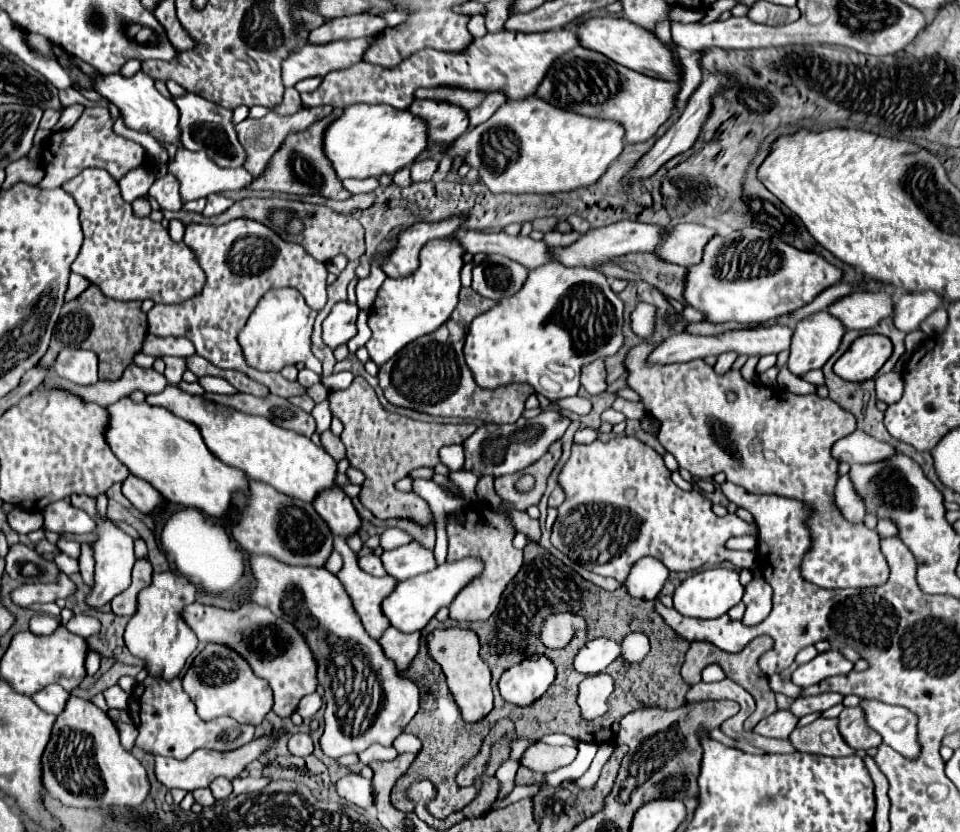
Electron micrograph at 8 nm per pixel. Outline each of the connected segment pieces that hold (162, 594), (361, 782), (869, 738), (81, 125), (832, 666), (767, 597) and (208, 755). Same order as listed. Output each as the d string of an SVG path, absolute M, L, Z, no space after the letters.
M167 570L153 574L153 582L143 588L137 596L137 612L131 616L125 630L125 644L131 654L145 660L145 666L151 676L163 676L171 680L179 676L185 666L185 660L197 648L197 636L191 632L183 620L183 608L195 602L197 588L181 574Z
M349 772L347 776L339 778L335 782L335 788L337 788L337 794L341 798L345 798L347 802L357 804L361 808L365 808L365 806L369 806L373 802L373 796L371 796L371 780L363 778L357 772Z
M861 706L843 708L839 716L839 732L855 750L867 750L881 744L881 736L867 726L865 710Z
M85 108L81 118L69 130L53 132L43 148L43 168L45 178L39 184L41 188L57 188L67 180L79 176L85 168L105 168L115 180L125 176L131 168L145 164L145 150L119 134L113 132L113 118L107 108Z
M827 650L815 656L811 662L801 664L793 672L791 682L801 688L807 688L811 684L821 682L823 678L829 678L835 674L847 674L851 670L853 670L853 662L849 662L839 650Z
M761 572L753 574L753 578L745 586L745 594L743 594L743 602L747 606L743 624L751 626L751 624L759 624L763 618L767 618L771 612L771 596L773 596L773 588L763 580L763 574Z
M279 728L279 730L271 730L259 738L253 738L249 744L245 744L243 748L235 748L231 752L215 752L215 750L195 750L189 758L185 760L175 760L175 758L155 758L155 774L159 778L159 782L163 782L167 788L181 788L181 790L195 790L195 788L205 788L209 786L217 776L227 776L227 778L237 778L253 760L259 760L261 754L267 754L273 744L285 734L287 730Z

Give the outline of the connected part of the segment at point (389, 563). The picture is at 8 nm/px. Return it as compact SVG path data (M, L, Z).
M409 542L395 550L387 550L381 554L381 560L387 568L387 574L395 576L397 580L409 580L437 566L433 550L427 550L419 542Z

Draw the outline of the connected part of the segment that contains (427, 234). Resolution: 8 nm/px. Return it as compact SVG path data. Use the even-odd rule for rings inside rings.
M447 220L447 224L415 224L407 228L403 234L399 234L397 248L383 270L387 270L389 278L405 278L413 274L419 268L421 248L429 240L439 238L443 234L451 234L455 230L457 228L455 224L451 224L451 220Z

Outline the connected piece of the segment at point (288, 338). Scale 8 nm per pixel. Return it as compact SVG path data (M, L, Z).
M295 288L269 290L255 306L245 328L239 332L239 344L243 348L247 364L265 372L269 370L279 372L283 366L303 362L307 368L311 368L321 376L321 364L311 354L313 322L315 322L315 310L307 308L307 302Z

